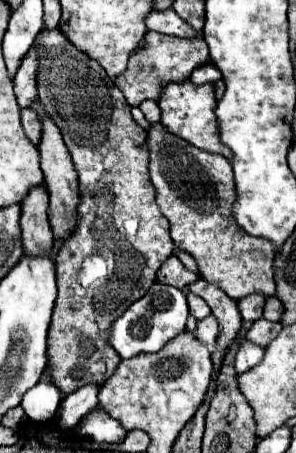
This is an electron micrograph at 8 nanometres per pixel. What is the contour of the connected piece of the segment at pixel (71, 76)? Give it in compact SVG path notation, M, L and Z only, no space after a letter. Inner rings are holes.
M44 28L42 34L38 36L38 42L36 42L36 54L38 54L38 100L42 102L46 114L52 118L52 122L60 128L60 134L72 154L72 160L74 160L74 166L76 166L76 172L80 176L80 206L78 206L78 212L80 212L80 222L76 226L76 232L74 236L70 236L70 240L66 240L58 252L58 258L56 258L56 270L58 270L58 296L56 299L56 306L54 306L54 314L52 314L50 327L48 330L48 368L46 372L50 374L50 380L52 384L66 396L82 386L88 386L90 382L94 382L96 386L102 386L116 370L116 366L120 364L122 358L118 358L118 352L112 350L110 342L108 342L108 330L110 326L114 324L114 318L122 316L130 304L134 304L138 298L142 298L148 288L154 284L156 280L156 272L160 268L160 264L174 252L174 242L170 238L170 232L168 232L168 220L162 216L158 204L156 204L156 190L150 182L150 174L148 174L148 150L146 150L146 130L140 128L132 114L130 114L130 106L124 98L124 94L114 86L114 82L110 80L110 76L104 72L104 68L92 60L90 56L86 56L84 52L80 52L78 48L74 48L74 44L58 30L48 30Z

